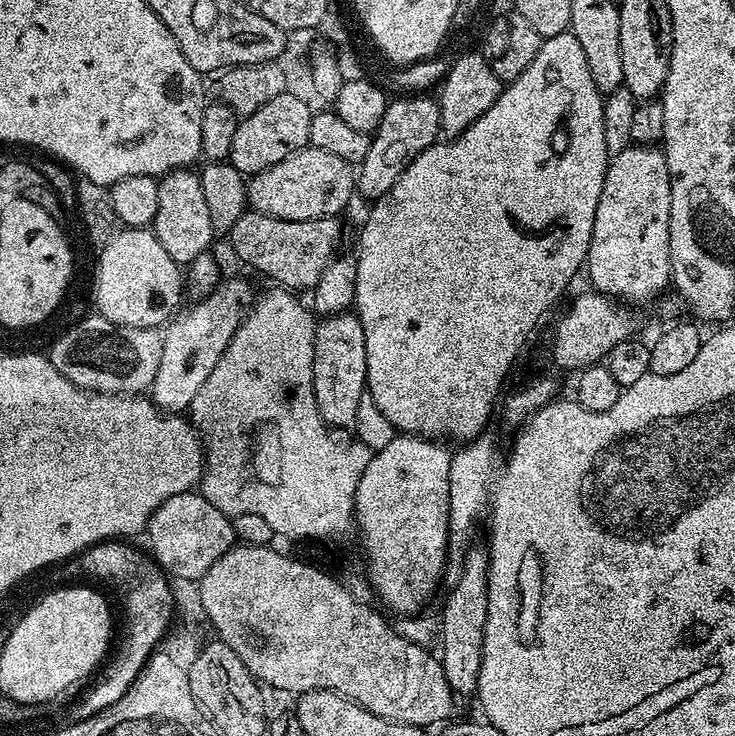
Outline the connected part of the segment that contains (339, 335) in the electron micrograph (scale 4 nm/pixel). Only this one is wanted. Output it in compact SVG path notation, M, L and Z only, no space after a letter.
M355 311L323 317L317 323L312 359L312 389L318 414L333 430L352 428L360 416L360 403L366 400L366 334Z

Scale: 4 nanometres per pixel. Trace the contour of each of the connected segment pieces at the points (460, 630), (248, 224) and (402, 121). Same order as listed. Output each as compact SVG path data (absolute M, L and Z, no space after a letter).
M484 546L471 548L463 553L464 561L460 564L456 585L445 598L444 613L440 616L440 665L446 670L446 682L450 682L452 691L460 698L471 697L478 686L488 613L488 549Z
M245 210L238 222L226 233L226 240L232 243L232 252L248 268L253 268L256 272L261 272L264 276L269 276L279 287L285 290L297 290L296 288L305 288L311 290L315 288L316 283L322 278L322 270L337 255L336 247L340 244L344 232L340 229L341 221L335 216L323 216L322 218L310 218L309 220L283 220L267 216L261 212Z
M400 94L389 99L386 114L382 114L382 122L378 122L375 132L371 133L366 150L366 158L358 166L356 192L364 195L368 202L381 200L402 178L402 170L422 154L422 150L437 143L441 135L440 106L428 94Z

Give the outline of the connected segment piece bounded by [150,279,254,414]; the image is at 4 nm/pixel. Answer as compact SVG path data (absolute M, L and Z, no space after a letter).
M225 279L208 295L192 302L194 304L188 309L179 311L163 329L162 359L150 389L150 399L161 412L184 414L191 409L194 394L202 390L202 382L206 382L210 370L218 366L218 358L222 358L226 346L232 341L253 296L254 291L246 281Z

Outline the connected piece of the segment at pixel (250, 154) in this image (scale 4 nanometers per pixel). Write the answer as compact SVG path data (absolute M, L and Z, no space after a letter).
M289 90L278 94L278 98L273 98L271 102L266 102L266 106L254 110L254 114L243 117L238 130L234 130L234 143L230 146L227 163L231 164L234 170L238 170L241 176L245 178L256 176L262 170L274 166L274 162L282 162L282 158L290 158L290 154L309 147L310 122L314 108L313 105L308 105L302 97L295 96L294 92Z

